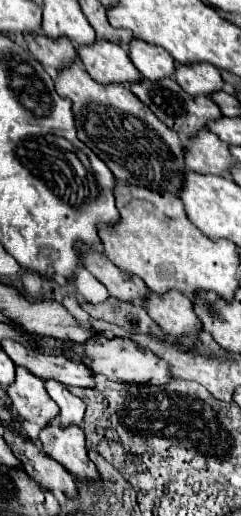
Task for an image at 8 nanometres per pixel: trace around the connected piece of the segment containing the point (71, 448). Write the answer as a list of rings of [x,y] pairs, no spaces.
[[[49,422],[41,428],[39,440],[45,454],[55,458],[63,468],[81,478],[99,480],[93,462],[87,458],[85,434],[79,426],[59,426],[57,422]]]

